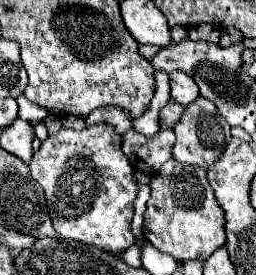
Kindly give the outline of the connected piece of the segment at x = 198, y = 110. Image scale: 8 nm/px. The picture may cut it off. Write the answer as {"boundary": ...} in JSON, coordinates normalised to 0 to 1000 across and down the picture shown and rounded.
{"boundary":[[[773,353],[758,375],[727,382],[703,440],[680,455],[680,484],[688,484],[688,520],[672,535],[680,578],[797,615],[813,615],[828,593],[852,585],[867,549],[883,542],[883,520],[898,513],[891,440],[844,404],[844,382],[820,375],[805,353]]]}

